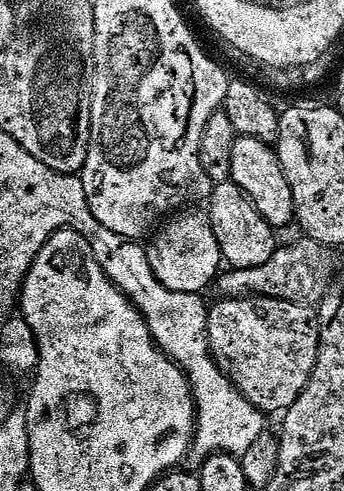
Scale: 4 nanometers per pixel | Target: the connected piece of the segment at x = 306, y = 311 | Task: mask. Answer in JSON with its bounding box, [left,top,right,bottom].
[206,297,320,415]

